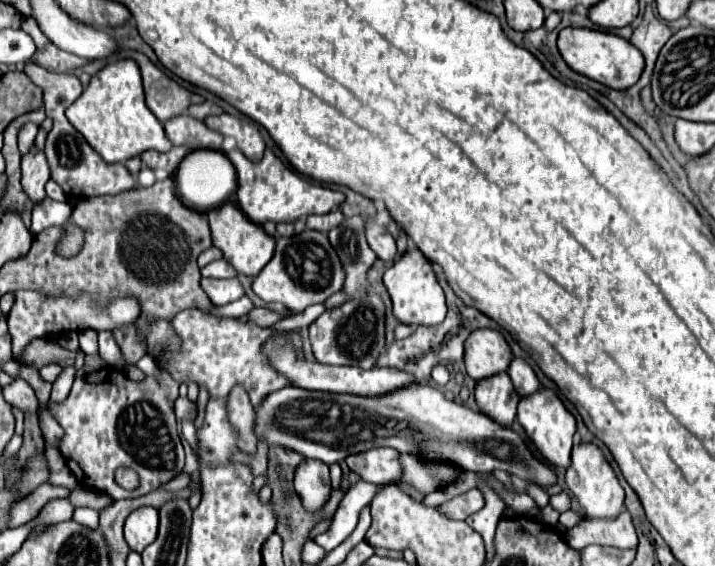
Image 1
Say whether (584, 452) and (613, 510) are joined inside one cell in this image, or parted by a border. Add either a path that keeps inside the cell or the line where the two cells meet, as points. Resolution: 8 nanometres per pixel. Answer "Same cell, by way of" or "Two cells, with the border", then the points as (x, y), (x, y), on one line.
Same cell, by way of (584, 471), (600, 501)

